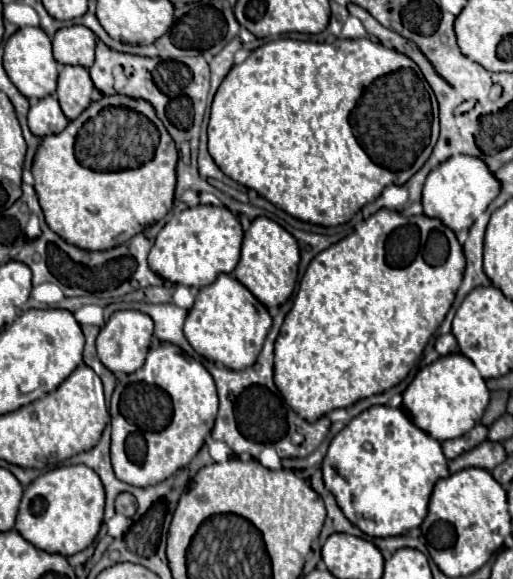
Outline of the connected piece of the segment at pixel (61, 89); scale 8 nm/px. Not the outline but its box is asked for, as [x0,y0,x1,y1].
[57,66,93,120]

